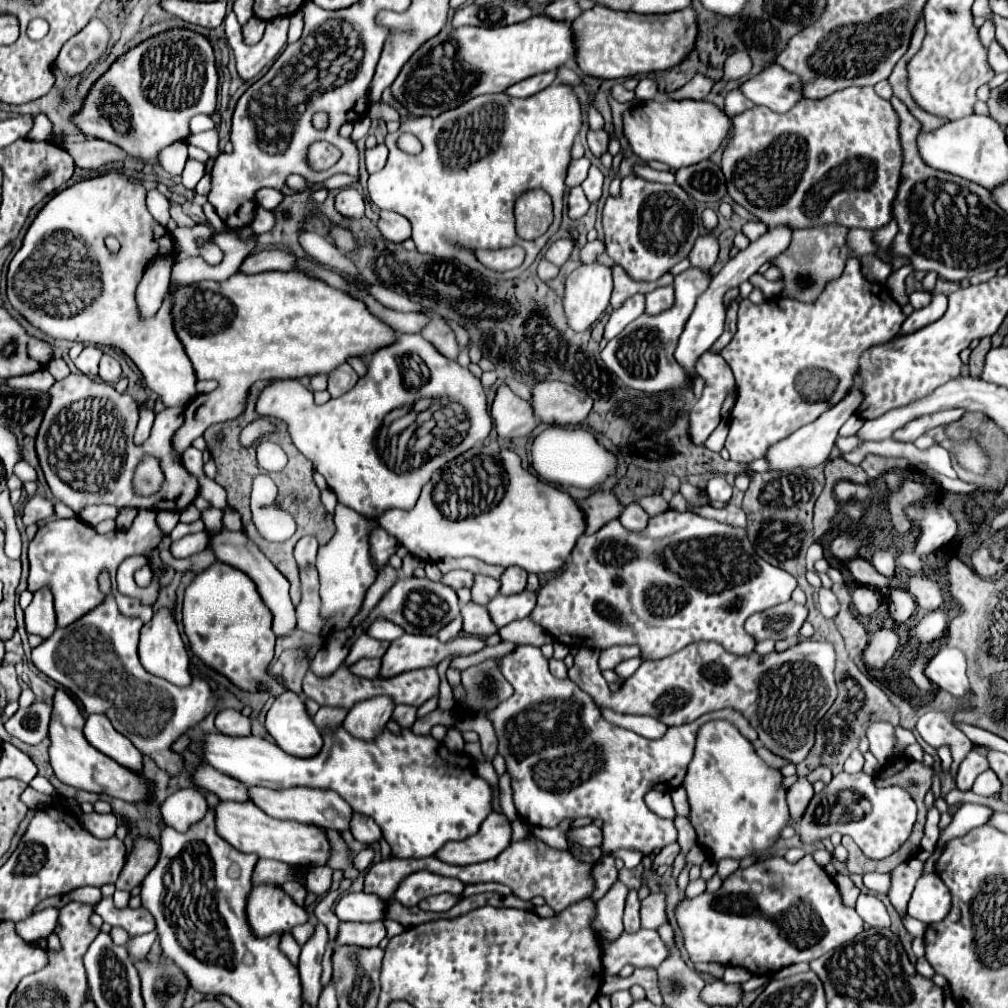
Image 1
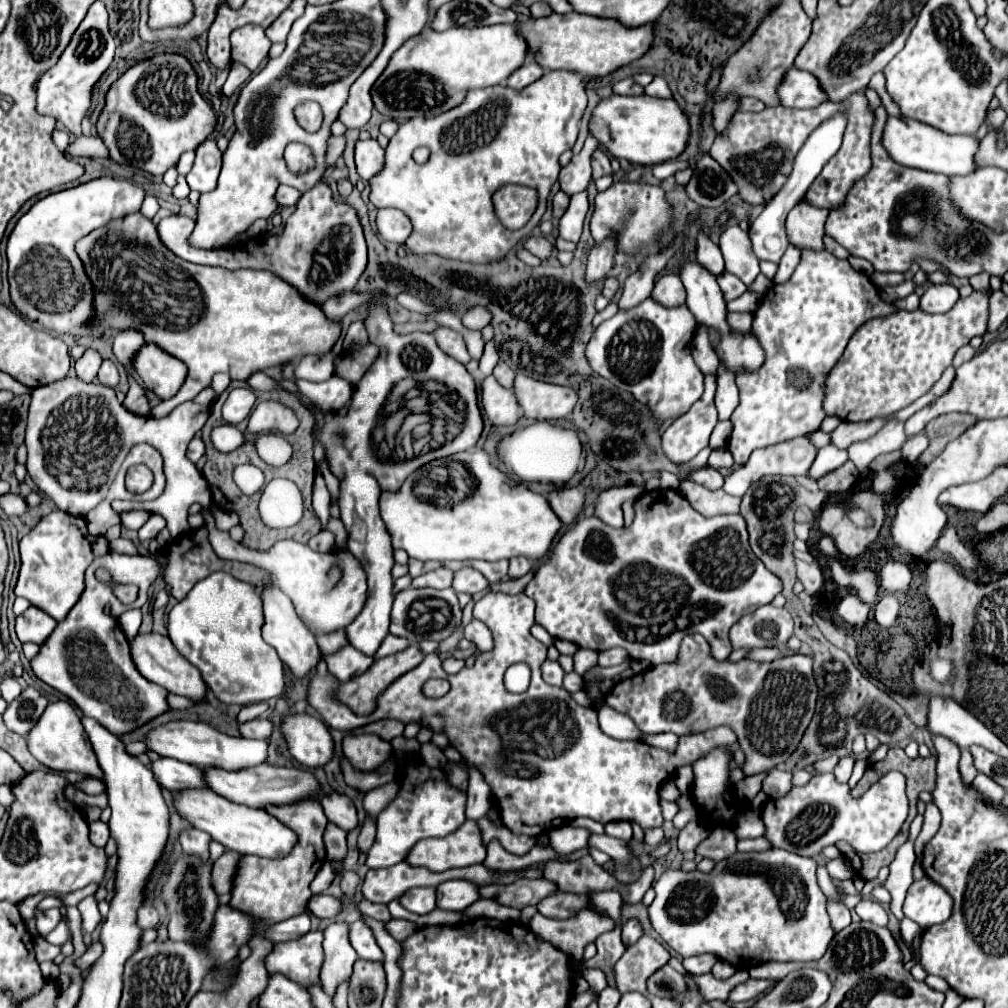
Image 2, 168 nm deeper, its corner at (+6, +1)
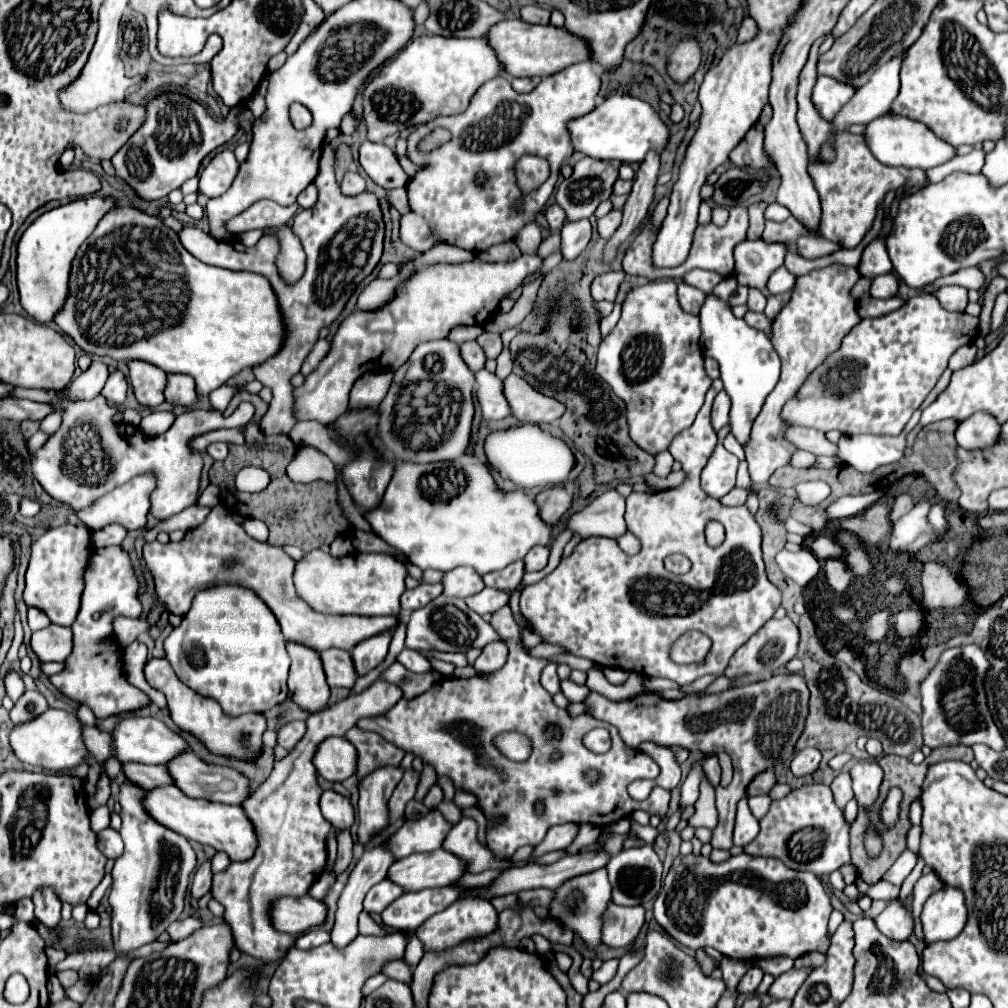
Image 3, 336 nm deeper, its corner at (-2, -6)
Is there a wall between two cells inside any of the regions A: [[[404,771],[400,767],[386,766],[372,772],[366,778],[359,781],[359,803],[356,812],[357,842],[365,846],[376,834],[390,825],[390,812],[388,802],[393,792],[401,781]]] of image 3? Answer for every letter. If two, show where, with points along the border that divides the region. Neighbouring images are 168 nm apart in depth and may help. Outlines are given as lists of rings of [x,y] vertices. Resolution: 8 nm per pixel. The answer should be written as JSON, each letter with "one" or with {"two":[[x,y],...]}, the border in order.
{"A":"one"}

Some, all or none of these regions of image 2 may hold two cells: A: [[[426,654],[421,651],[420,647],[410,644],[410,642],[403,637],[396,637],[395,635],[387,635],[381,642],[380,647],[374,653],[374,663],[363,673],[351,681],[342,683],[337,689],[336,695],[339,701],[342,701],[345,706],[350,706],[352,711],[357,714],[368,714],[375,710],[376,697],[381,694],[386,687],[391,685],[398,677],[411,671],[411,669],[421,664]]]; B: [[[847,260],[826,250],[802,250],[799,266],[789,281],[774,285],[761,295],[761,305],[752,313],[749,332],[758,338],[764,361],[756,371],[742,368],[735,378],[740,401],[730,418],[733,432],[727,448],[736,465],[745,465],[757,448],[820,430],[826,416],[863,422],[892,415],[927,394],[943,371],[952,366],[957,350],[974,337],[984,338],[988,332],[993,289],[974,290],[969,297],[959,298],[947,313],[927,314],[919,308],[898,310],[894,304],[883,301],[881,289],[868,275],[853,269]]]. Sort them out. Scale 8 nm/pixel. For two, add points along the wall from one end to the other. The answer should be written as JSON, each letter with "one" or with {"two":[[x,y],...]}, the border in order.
{"A":{"two":[[410,644],[397,652],[374,660]]},"B":{"two":[[898,311],[867,320],[847,341],[842,354],[826,376],[822,403],[826,415]]}}

